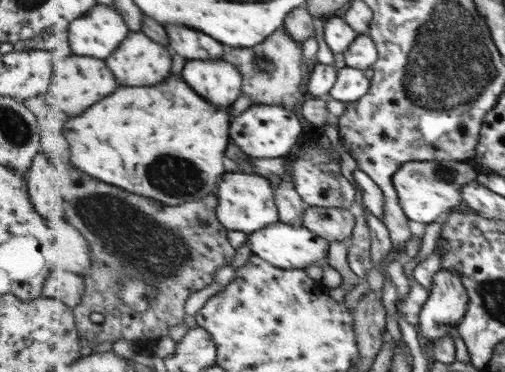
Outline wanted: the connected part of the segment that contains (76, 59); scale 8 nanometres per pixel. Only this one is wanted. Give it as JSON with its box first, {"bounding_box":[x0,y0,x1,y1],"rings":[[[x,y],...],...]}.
{"bounding_box":[40,55,117,116],"rings":[[[71,55],[63,60],[55,60],[51,66],[51,82],[49,82],[46,91],[40,96],[46,102],[47,106],[55,111],[65,110],[69,116],[79,116],[105,96],[113,94],[117,90],[117,80],[113,72],[107,68],[105,60],[95,60],[89,56]]]}

